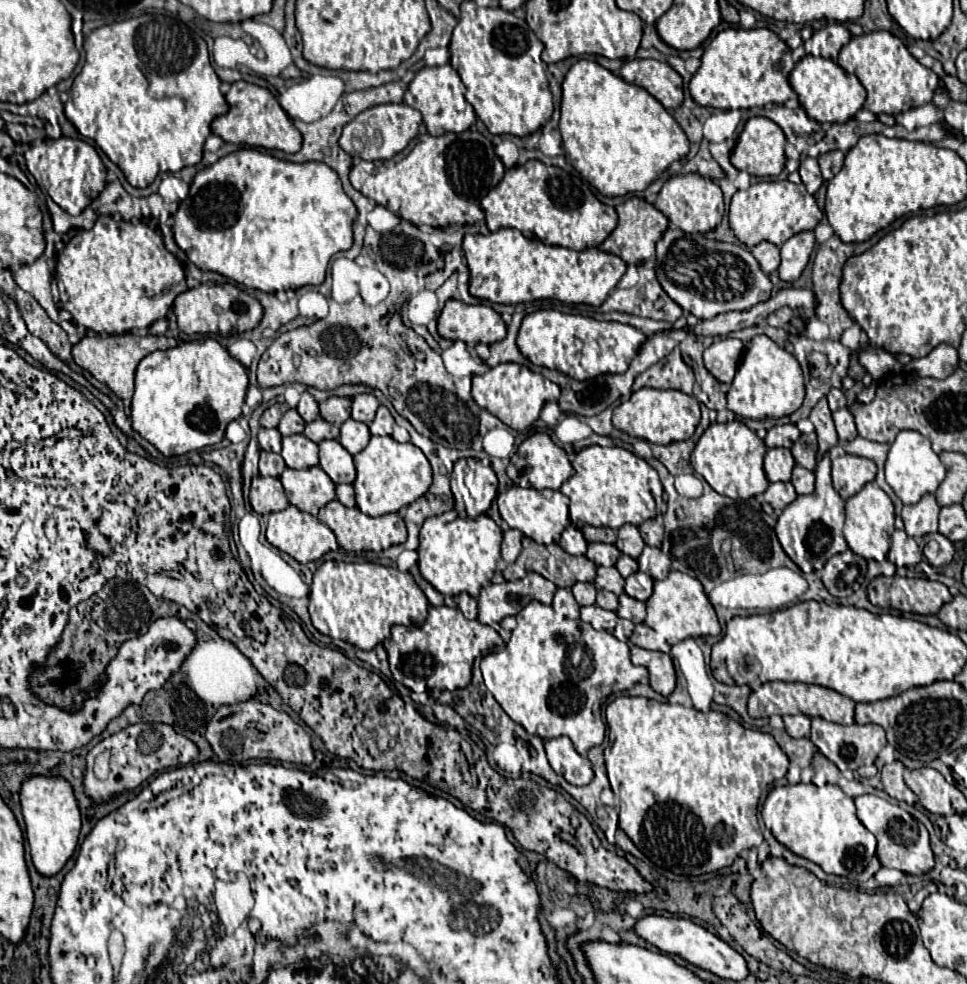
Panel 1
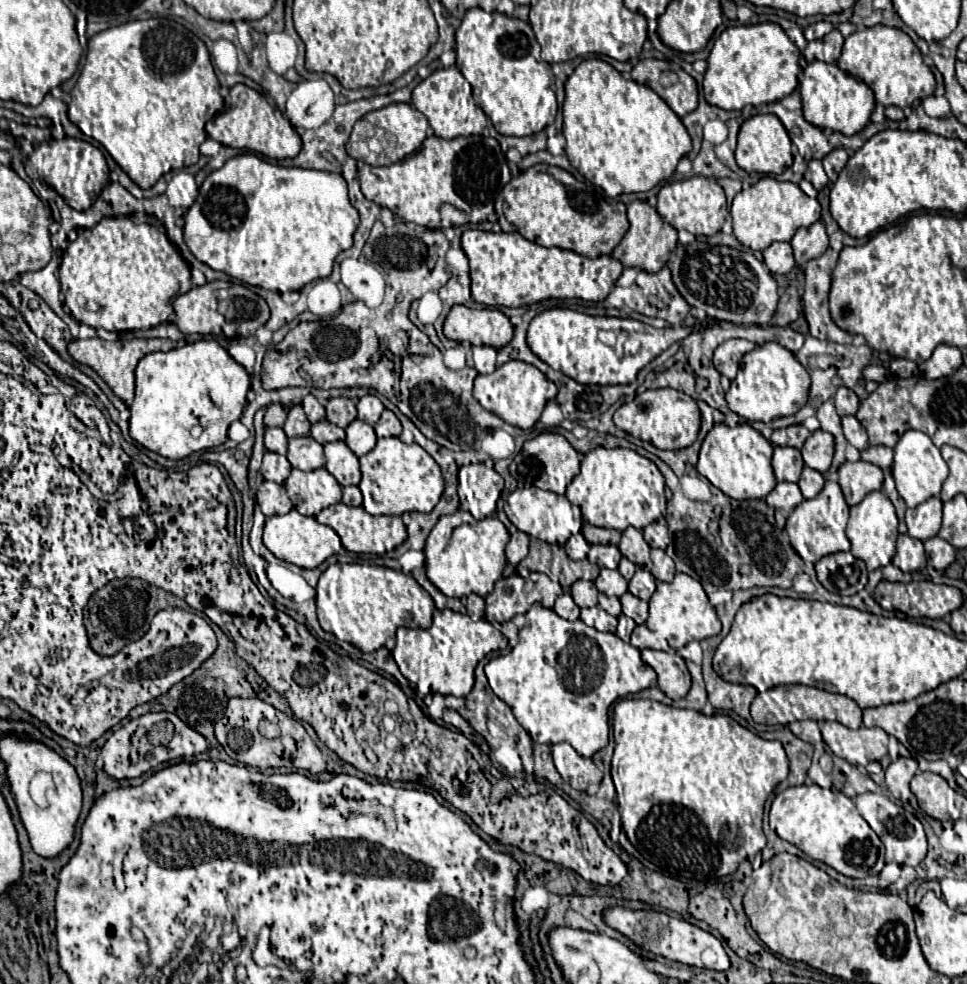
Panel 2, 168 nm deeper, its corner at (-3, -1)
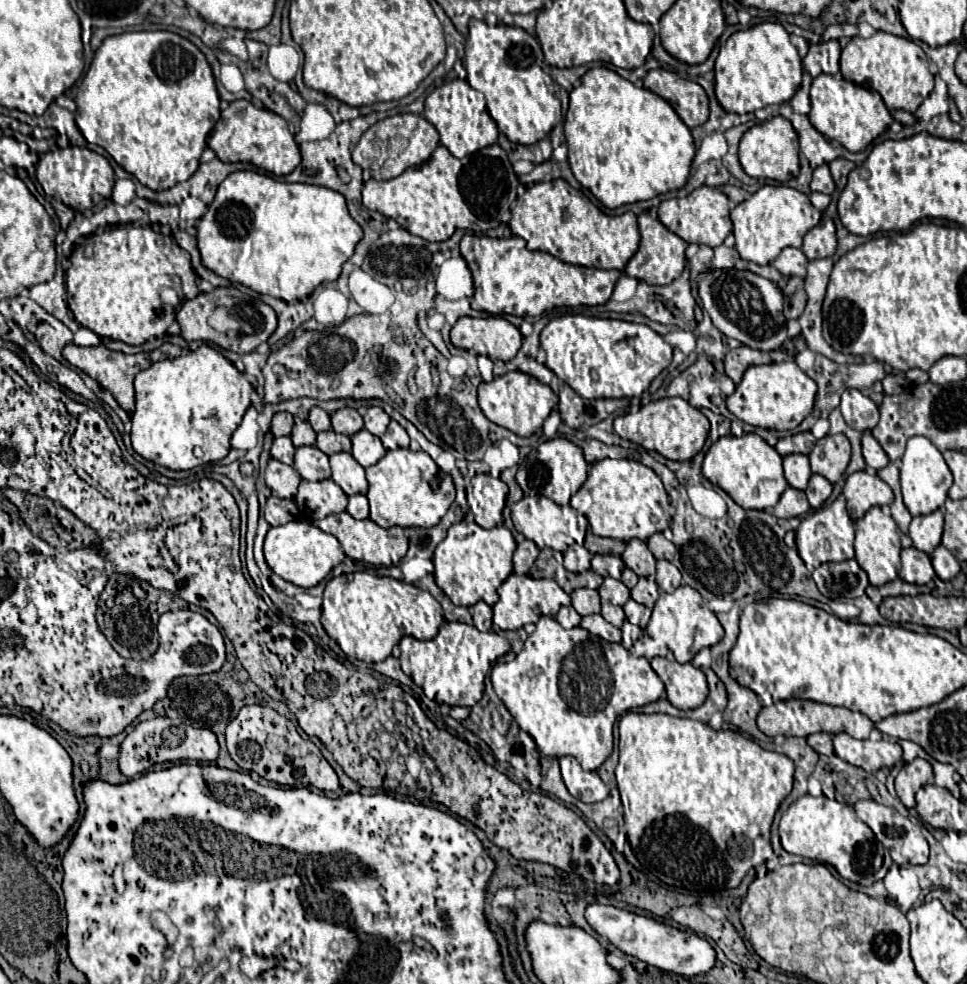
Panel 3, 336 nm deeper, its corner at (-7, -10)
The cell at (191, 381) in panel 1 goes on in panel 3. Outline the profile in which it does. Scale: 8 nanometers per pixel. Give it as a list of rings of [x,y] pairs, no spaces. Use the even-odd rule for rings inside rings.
[[[201,345],[197,351],[187,352],[175,359],[157,361],[135,377],[131,445],[143,459],[175,471],[187,471],[209,461],[221,461],[231,449],[229,439],[237,429],[237,423],[241,423],[243,413],[251,405],[251,393],[253,387],[251,383],[247,383],[243,373],[239,373],[233,363],[229,363],[219,351],[211,349],[209,345]],[[195,447],[203,449],[203,459],[197,459],[193,455]]]

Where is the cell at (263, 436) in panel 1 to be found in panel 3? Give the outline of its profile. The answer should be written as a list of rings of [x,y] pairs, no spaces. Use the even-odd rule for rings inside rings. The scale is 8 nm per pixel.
[[[277,437],[273,441],[273,447],[271,447],[271,457],[273,459],[291,465],[293,463],[293,455],[295,455],[295,445],[293,445],[291,437]]]

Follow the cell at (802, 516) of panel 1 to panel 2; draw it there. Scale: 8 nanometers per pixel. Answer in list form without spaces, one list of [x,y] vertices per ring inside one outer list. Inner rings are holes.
[[[825,480],[823,490],[811,498],[803,500],[789,516],[785,524],[785,532],[789,536],[789,542],[793,550],[803,558],[803,562],[819,562],[823,556],[835,554],[835,552],[847,552],[849,550],[849,540],[845,536],[845,526],[849,518],[849,506],[843,498],[843,492],[837,482]]]

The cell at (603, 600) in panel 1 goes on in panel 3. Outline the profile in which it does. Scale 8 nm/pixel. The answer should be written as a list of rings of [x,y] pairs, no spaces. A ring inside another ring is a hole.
[[[603,603],[603,605],[601,605],[601,615],[603,615],[609,623],[613,623],[615,627],[621,627],[623,621],[625,621],[623,609],[621,609],[621,607],[615,607],[615,605],[611,605],[611,603]]]

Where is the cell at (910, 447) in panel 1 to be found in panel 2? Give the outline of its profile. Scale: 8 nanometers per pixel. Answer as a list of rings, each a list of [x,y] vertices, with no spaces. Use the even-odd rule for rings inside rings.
[[[907,430],[901,438],[899,444],[895,446],[895,462],[893,462],[893,478],[897,484],[897,490],[905,504],[909,508],[919,506],[921,502],[939,496],[941,486],[949,474],[949,468],[945,460],[941,458],[939,448],[931,442],[931,438],[925,432],[919,430]]]

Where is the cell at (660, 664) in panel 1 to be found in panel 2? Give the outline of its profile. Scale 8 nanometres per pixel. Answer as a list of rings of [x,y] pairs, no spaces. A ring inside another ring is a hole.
[[[641,650],[641,660],[657,672],[657,686],[671,698],[679,700],[689,692],[691,676],[685,660],[673,652]]]

